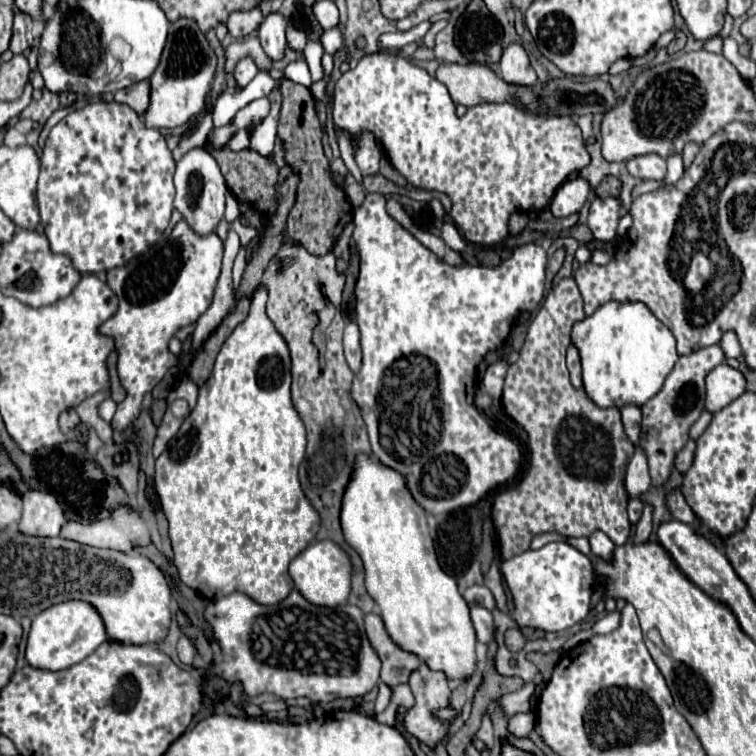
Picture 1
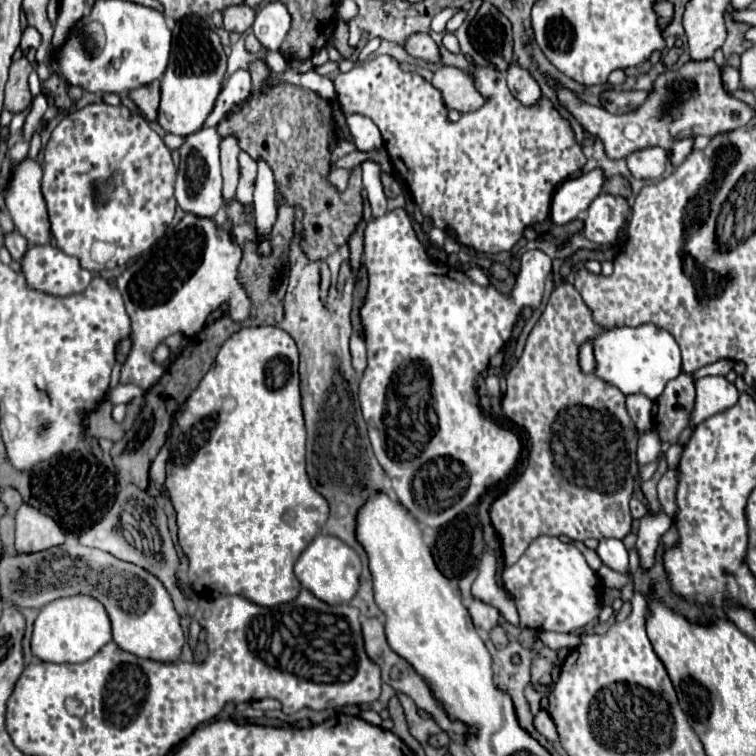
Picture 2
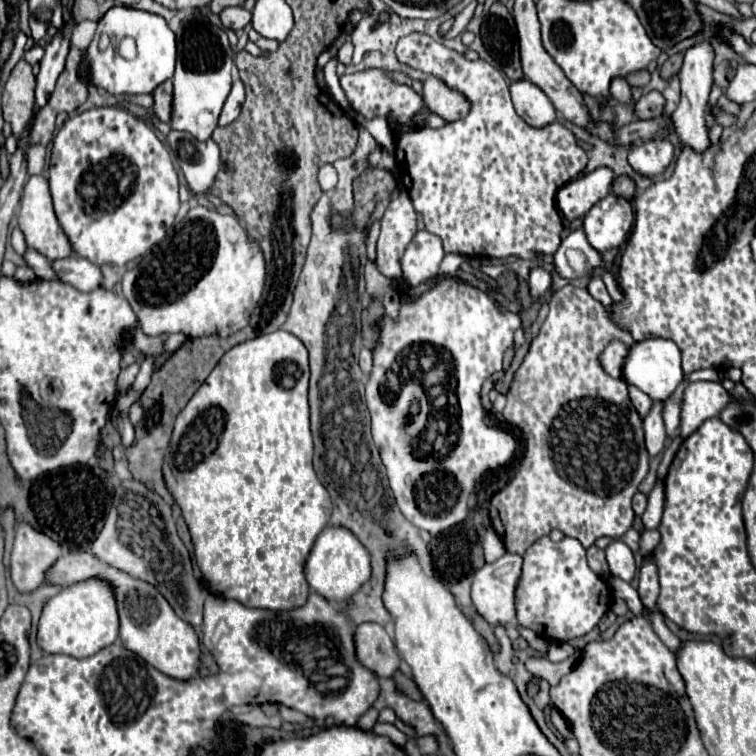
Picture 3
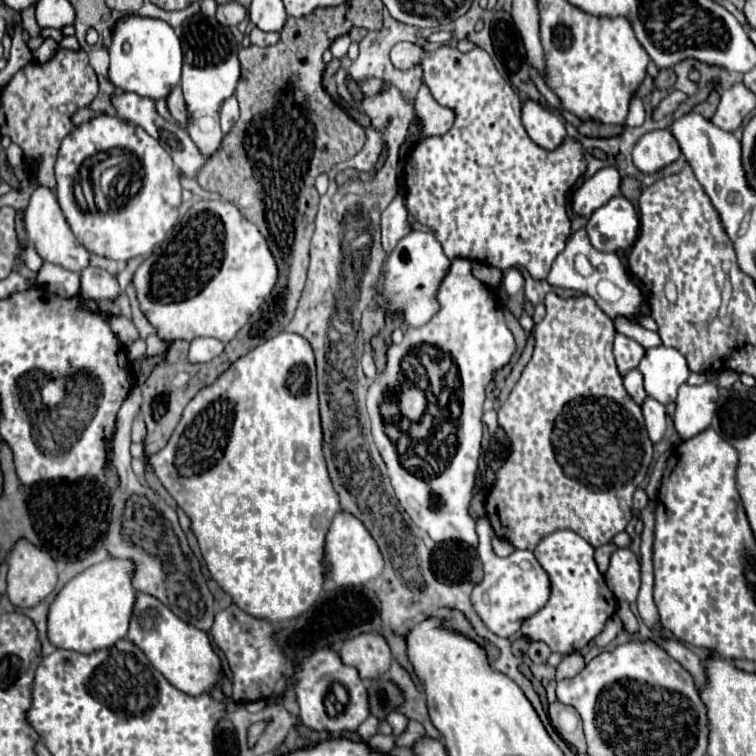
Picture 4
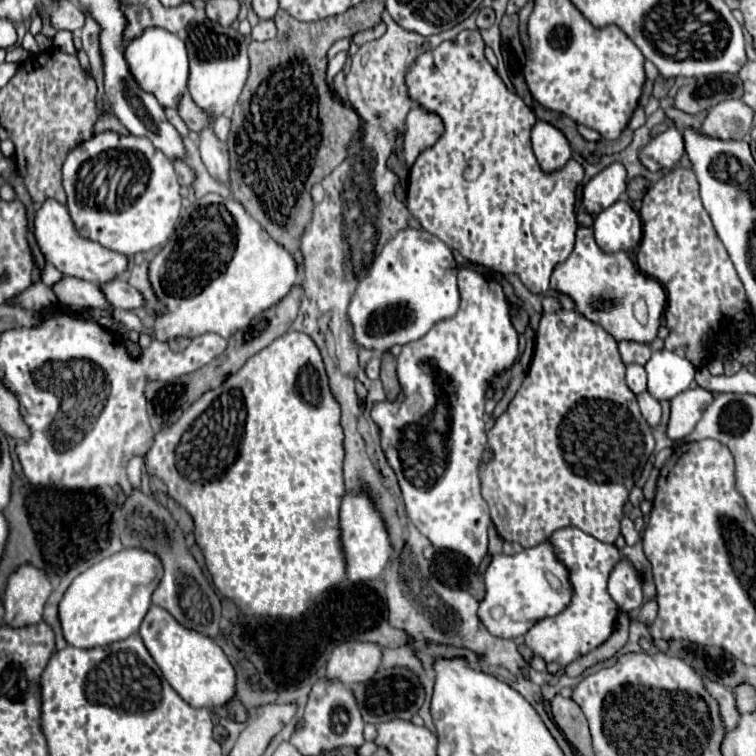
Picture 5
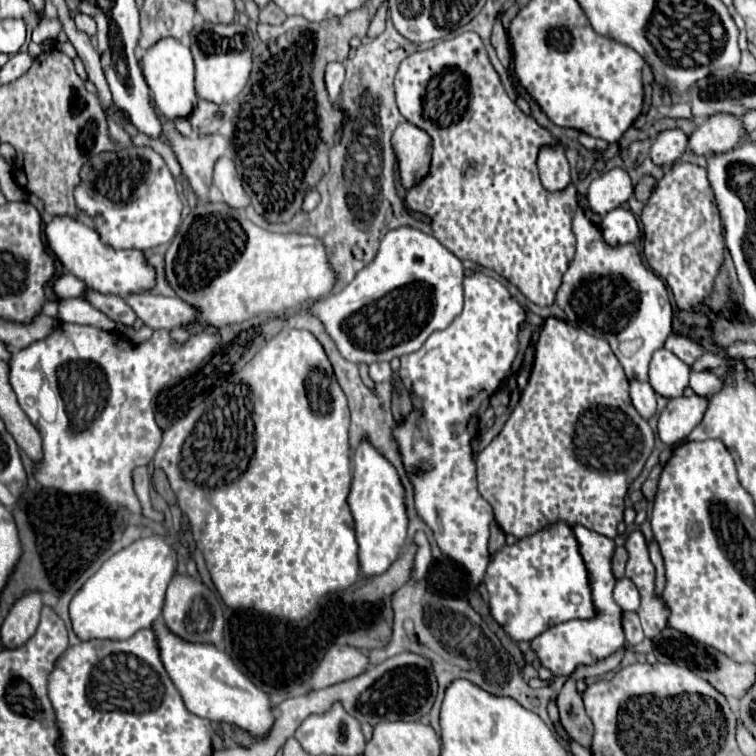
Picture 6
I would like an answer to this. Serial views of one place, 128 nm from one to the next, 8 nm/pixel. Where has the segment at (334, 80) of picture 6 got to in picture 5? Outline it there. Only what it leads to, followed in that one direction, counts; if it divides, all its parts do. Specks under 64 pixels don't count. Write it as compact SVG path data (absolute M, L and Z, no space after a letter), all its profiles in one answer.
M338 52L330 62L328 62L328 82L332 84L334 76L344 68L344 62L348 58L348 52Z

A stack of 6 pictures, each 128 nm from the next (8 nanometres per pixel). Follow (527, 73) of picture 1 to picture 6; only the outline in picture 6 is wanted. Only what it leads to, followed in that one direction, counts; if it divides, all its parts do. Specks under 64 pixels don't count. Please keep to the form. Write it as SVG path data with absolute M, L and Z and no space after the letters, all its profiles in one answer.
M560 142L542 146L538 152L538 170L540 180L546 190L562 190L570 184L570 166Z

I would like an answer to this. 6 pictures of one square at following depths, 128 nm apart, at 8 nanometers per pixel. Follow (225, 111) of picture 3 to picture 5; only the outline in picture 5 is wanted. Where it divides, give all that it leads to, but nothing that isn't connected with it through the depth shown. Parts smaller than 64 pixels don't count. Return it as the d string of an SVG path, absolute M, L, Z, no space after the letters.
M222 114L222 116L216 120L214 130L216 130L216 136L218 136L220 140L226 140L226 136L228 136L228 132L230 132L230 118Z

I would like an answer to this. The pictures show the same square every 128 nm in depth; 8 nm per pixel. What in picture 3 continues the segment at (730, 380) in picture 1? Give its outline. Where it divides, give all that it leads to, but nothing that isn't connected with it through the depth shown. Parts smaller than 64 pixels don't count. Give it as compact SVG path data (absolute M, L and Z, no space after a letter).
M690 382L682 398L680 436L688 438L706 418L714 418L732 400L720 382Z

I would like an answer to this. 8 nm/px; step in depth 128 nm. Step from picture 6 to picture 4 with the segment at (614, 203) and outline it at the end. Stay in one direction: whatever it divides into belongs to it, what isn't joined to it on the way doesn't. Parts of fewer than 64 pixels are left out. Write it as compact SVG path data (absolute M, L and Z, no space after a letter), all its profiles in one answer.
M614 166L598 170L594 176L584 180L584 184L572 194L572 210L578 216L590 218L590 214L604 206L612 196L620 194L620 174Z

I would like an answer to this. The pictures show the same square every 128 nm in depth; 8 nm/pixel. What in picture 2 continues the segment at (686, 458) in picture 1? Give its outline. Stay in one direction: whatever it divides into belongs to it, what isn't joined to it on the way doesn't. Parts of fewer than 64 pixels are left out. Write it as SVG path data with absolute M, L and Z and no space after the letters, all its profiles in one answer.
M672 444L666 452L666 458L668 458L668 468L670 470L676 470L678 468L678 462L680 462L680 456L682 456L682 446L680 444Z

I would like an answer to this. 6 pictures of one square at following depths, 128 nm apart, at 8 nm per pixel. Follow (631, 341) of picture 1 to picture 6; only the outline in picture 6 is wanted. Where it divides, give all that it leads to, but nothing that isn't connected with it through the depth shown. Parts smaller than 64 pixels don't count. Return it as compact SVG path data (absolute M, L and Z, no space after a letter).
M666 348L654 352L650 360L650 386L664 398L682 396L690 380L690 366Z

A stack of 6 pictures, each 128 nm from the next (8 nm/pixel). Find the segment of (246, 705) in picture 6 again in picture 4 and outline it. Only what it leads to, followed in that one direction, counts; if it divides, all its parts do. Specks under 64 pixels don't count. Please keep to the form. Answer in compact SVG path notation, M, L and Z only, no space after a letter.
M136 592L132 620L126 638L132 640L148 656L150 664L158 672L162 672L172 686L176 686L178 690L190 696L200 696L202 692L210 692L214 682L220 678L222 672L220 658L214 652L208 634L194 628L192 624L182 622L168 606L164 606L154 596Z

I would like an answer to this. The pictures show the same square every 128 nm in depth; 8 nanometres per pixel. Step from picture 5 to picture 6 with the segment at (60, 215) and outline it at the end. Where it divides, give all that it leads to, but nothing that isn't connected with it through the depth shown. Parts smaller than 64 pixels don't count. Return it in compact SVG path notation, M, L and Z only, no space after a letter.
M54 216L44 226L44 236L64 270L80 278L88 288L96 292L126 296L132 292L150 290L154 286L154 268L146 264L144 254L140 250L116 250L102 244L94 226L86 218Z

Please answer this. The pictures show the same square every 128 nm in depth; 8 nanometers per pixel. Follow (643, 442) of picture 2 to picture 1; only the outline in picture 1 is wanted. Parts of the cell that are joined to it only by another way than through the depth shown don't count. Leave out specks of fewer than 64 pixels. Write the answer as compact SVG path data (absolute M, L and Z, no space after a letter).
M636 448L636 454L632 456L628 470L626 470L626 492L628 498L640 498L650 488L650 474L648 474L648 462L640 448Z

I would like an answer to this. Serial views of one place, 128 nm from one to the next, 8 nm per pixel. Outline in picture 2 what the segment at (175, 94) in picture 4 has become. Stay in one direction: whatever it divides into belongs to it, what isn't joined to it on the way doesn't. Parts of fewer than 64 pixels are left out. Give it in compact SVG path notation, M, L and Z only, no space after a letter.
M154 80L152 84L146 84L144 88L136 88L128 92L128 96L150 122L156 122L158 104L160 104L160 82L158 80Z

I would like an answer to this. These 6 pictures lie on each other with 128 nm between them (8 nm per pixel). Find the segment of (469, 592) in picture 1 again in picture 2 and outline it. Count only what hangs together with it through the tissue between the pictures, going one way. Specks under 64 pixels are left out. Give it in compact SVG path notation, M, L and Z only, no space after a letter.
M490 546L486 548L486 552L482 556L480 574L472 584L472 596L494 608L500 608L502 614L506 614L506 620L510 624L518 626L518 612L516 612L512 598L508 596L508 592L504 588L500 588L496 584L496 558L494 558Z

